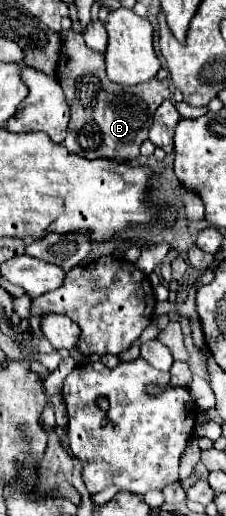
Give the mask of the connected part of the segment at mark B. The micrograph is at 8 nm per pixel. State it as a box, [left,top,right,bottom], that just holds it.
[56,30,170,162]

